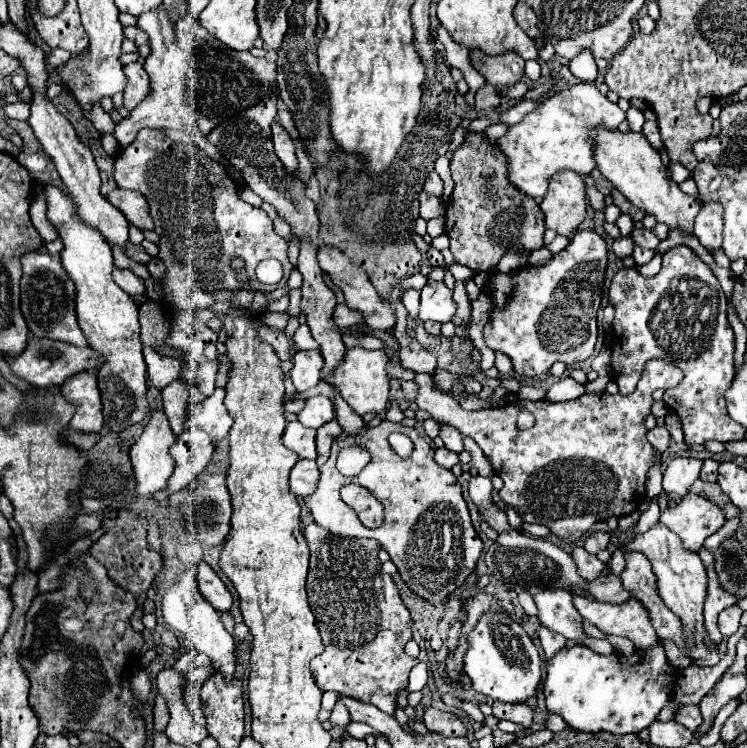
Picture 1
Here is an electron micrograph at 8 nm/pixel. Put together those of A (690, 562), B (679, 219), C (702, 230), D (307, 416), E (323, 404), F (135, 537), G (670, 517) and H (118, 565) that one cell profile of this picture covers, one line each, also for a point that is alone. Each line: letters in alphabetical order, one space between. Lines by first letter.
A
B
C
D E
F H
G

